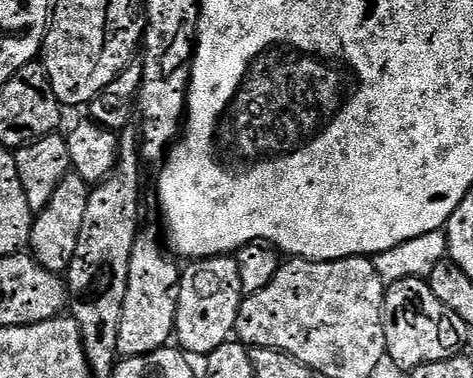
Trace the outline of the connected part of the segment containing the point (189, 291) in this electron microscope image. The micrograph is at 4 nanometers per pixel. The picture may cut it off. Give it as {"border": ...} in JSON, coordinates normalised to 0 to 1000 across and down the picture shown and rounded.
{"border":[[[499,677],[429,680],[397,693],[383,712],[370,833],[370,902],[393,937],[431,939],[455,929],[495,889],[514,778],[505,749]]]}

